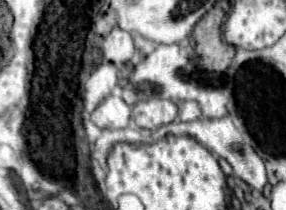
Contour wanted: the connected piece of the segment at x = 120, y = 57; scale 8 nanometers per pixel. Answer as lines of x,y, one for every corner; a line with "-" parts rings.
112,31
104,39
104,57
112,63
124,63
132,59
136,53
136,47
132,43
132,35
128,31

